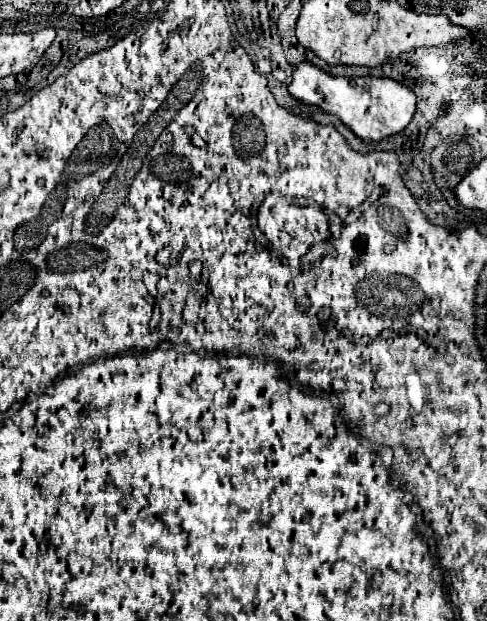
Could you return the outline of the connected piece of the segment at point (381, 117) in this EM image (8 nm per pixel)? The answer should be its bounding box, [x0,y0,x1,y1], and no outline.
[287,61,415,141]

